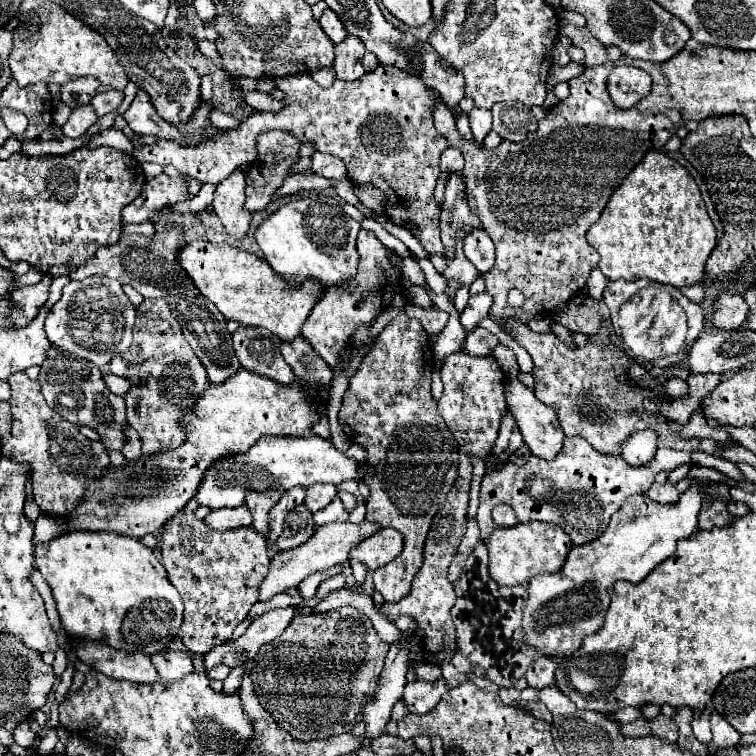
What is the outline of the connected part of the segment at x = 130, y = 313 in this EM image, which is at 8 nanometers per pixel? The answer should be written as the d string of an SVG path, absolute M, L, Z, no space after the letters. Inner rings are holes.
M90 276L80 282L68 282L54 312L46 318L46 336L52 346L74 352L96 366L106 366L116 354L126 352L132 342L136 308L122 290L122 284L106 276Z

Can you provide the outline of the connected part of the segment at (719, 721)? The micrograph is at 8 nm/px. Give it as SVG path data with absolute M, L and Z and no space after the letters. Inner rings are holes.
M712 712L712 742L718 744L720 748L726 748L726 746L736 746L738 740L740 734L718 712Z

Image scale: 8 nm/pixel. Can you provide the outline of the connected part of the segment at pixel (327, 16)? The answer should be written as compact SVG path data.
M326 8L326 10L324 10L324 14L320 16L320 24L322 24L324 32L330 36L330 40L332 40L334 44L338 44L342 38L346 38L346 36L348 36L348 32L346 32L344 24L342 24L342 22L340 22L340 18L336 16L336 12L334 12L334 10L330 10L330 8Z

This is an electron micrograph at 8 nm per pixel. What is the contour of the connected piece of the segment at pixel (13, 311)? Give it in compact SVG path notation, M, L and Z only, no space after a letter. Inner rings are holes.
M44 276L38 284L34 286L22 286L12 292L10 300L10 310L6 318L12 322L12 328L24 328L34 320L34 316L40 312L42 304L48 300L48 286L50 286L50 276Z

